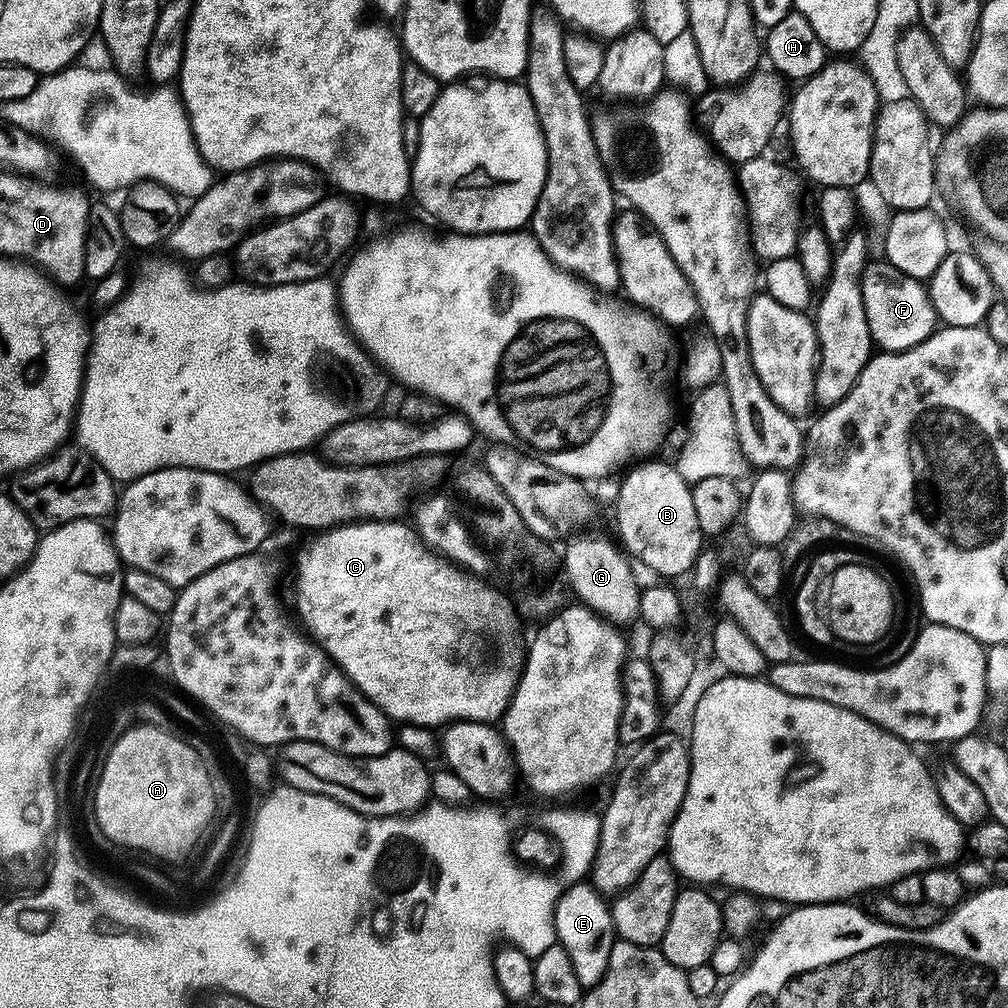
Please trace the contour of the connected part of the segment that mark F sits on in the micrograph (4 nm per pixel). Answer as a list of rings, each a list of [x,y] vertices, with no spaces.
[[[865,263],[859,278],[866,322],[870,326],[873,341],[886,352],[904,352],[908,348],[918,346],[938,328],[936,312],[928,301],[925,285],[892,264],[872,263]]]

